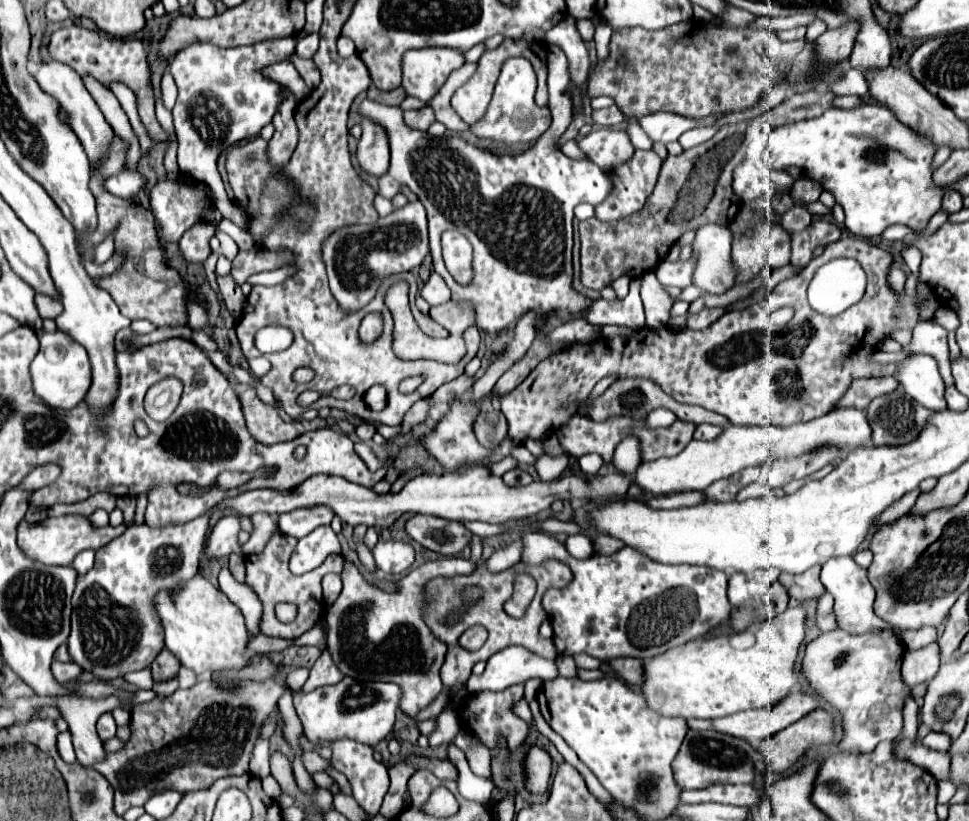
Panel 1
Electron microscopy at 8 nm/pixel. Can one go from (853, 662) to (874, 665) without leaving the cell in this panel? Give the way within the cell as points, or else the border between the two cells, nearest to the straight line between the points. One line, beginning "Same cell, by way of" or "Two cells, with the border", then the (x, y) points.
Same cell, by way of (863, 655)

